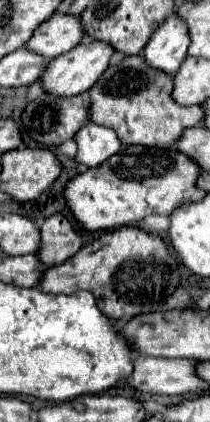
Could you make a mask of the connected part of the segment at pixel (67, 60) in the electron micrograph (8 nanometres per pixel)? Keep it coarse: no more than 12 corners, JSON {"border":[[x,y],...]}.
{"border":[[83,41],[55,57],[39,81],[53,95],[97,83],[115,49]]}

